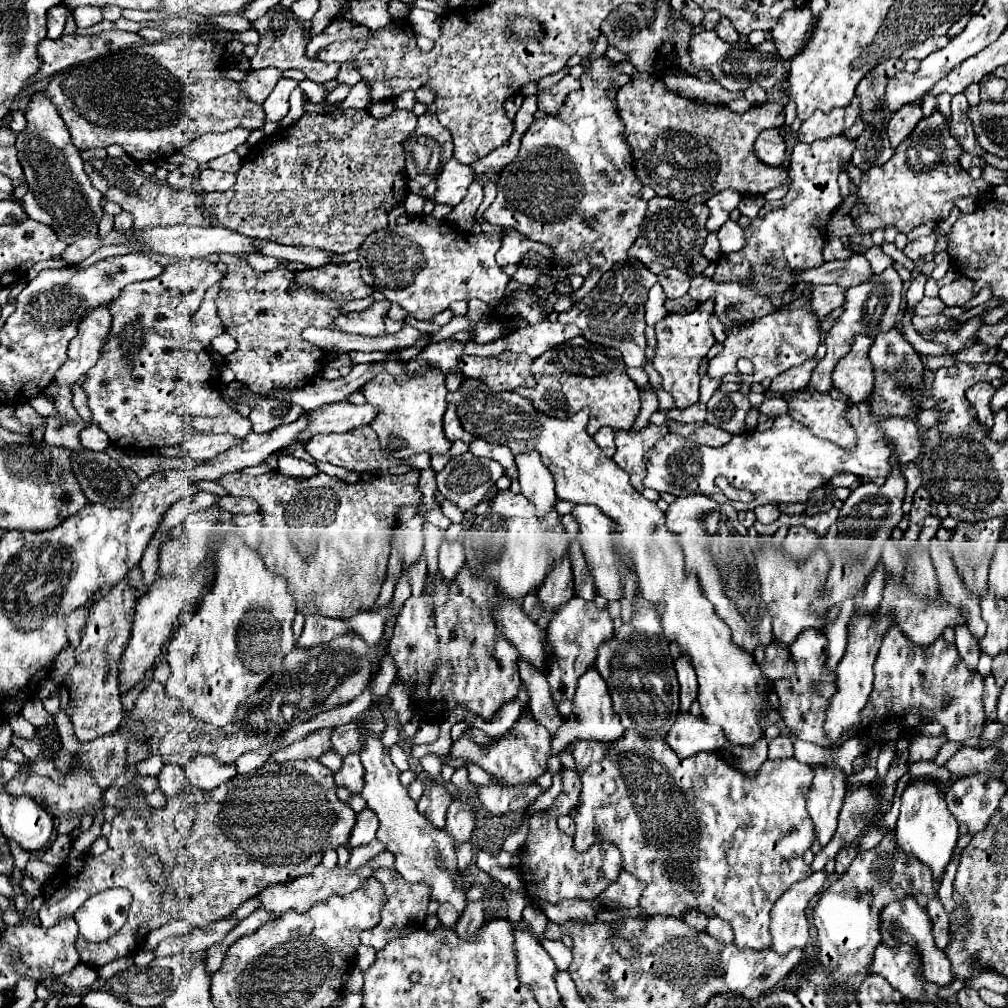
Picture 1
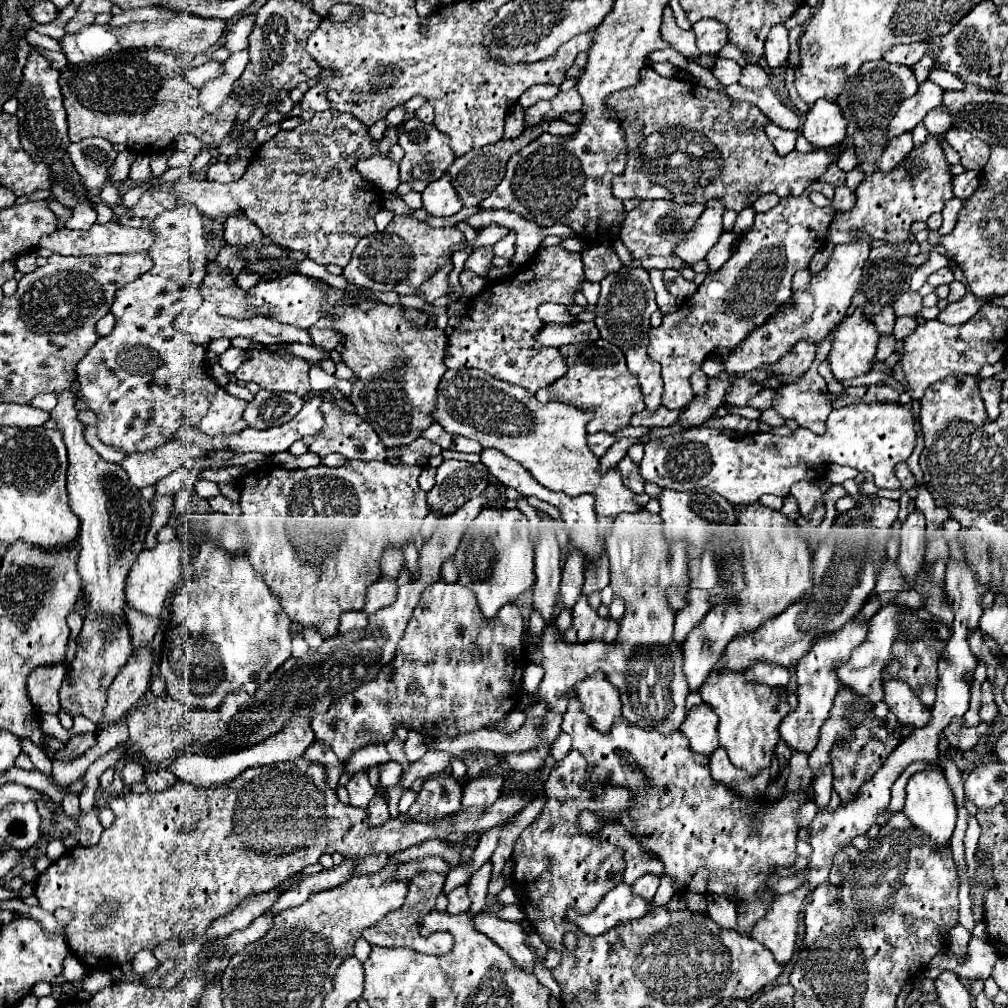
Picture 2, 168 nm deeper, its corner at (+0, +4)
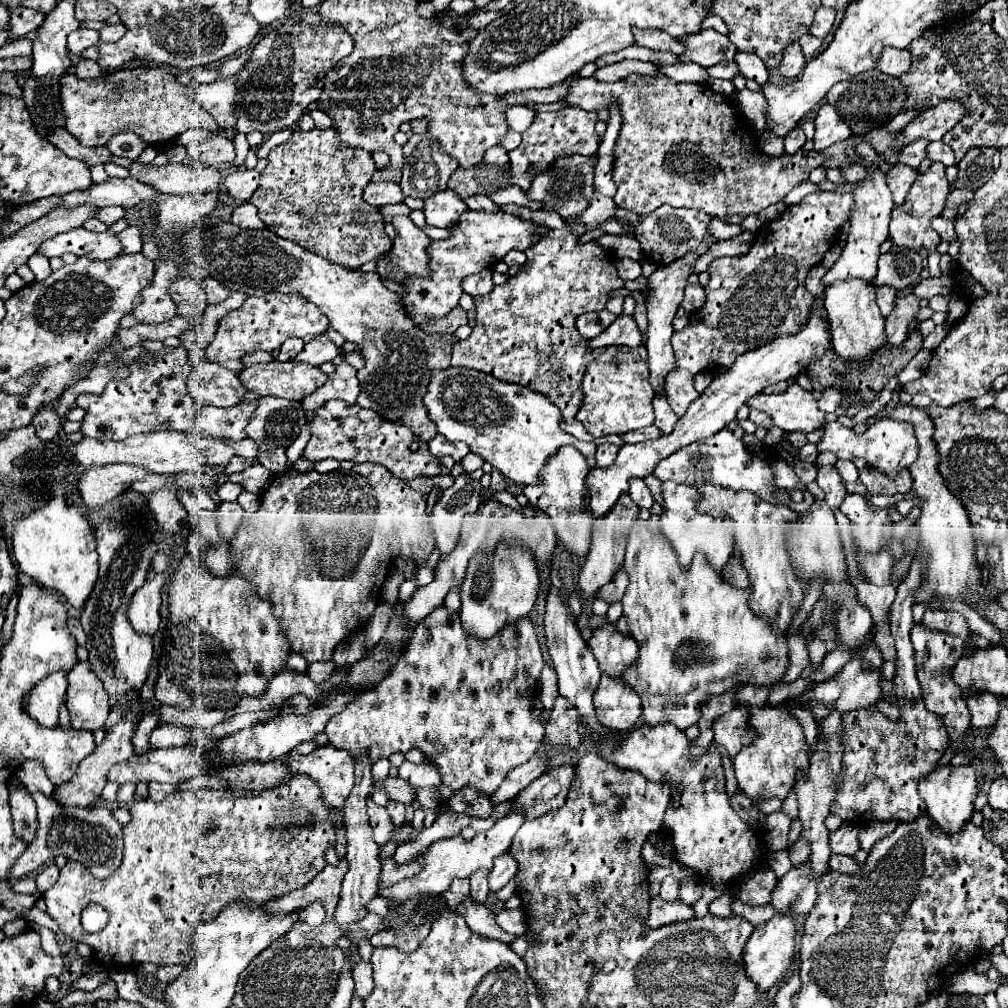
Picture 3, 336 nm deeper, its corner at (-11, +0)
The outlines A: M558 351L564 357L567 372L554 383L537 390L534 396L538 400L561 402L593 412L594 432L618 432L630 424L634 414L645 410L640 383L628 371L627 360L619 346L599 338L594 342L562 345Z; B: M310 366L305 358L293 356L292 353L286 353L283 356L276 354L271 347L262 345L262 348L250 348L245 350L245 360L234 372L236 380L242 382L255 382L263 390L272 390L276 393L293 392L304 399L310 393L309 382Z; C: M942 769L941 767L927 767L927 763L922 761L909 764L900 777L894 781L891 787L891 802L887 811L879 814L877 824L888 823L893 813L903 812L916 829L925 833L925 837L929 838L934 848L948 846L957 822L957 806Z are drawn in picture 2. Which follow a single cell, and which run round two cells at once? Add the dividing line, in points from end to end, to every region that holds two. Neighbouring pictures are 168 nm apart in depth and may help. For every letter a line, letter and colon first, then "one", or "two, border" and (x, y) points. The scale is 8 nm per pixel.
A: one
B: one
C: two, border (927, 767), (916, 771), (907, 780), (904, 786), (904, 802), (901, 811)

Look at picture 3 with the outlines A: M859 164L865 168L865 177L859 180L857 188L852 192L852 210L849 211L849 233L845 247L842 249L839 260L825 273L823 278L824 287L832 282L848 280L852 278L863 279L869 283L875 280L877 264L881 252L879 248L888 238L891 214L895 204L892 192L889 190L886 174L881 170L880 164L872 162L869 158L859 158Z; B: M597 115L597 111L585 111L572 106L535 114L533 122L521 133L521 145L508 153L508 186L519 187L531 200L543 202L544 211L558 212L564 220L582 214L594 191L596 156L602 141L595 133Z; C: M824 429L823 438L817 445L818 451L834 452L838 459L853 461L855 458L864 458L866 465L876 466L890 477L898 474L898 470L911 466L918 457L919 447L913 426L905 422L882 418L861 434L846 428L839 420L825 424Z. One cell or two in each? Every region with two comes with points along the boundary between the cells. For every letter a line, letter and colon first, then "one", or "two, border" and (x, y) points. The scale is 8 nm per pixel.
A: one
B: two, border (595, 157), (576, 153), (560, 156), (549, 168), (533, 176), (530, 188), (525, 192)
C: one

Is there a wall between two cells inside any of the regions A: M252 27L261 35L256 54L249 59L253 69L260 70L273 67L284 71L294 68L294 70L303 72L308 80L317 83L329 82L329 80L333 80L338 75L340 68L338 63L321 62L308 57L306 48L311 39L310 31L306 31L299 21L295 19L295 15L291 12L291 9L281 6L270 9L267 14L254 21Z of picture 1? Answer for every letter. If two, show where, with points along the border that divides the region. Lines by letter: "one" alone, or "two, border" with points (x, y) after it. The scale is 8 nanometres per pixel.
A: one

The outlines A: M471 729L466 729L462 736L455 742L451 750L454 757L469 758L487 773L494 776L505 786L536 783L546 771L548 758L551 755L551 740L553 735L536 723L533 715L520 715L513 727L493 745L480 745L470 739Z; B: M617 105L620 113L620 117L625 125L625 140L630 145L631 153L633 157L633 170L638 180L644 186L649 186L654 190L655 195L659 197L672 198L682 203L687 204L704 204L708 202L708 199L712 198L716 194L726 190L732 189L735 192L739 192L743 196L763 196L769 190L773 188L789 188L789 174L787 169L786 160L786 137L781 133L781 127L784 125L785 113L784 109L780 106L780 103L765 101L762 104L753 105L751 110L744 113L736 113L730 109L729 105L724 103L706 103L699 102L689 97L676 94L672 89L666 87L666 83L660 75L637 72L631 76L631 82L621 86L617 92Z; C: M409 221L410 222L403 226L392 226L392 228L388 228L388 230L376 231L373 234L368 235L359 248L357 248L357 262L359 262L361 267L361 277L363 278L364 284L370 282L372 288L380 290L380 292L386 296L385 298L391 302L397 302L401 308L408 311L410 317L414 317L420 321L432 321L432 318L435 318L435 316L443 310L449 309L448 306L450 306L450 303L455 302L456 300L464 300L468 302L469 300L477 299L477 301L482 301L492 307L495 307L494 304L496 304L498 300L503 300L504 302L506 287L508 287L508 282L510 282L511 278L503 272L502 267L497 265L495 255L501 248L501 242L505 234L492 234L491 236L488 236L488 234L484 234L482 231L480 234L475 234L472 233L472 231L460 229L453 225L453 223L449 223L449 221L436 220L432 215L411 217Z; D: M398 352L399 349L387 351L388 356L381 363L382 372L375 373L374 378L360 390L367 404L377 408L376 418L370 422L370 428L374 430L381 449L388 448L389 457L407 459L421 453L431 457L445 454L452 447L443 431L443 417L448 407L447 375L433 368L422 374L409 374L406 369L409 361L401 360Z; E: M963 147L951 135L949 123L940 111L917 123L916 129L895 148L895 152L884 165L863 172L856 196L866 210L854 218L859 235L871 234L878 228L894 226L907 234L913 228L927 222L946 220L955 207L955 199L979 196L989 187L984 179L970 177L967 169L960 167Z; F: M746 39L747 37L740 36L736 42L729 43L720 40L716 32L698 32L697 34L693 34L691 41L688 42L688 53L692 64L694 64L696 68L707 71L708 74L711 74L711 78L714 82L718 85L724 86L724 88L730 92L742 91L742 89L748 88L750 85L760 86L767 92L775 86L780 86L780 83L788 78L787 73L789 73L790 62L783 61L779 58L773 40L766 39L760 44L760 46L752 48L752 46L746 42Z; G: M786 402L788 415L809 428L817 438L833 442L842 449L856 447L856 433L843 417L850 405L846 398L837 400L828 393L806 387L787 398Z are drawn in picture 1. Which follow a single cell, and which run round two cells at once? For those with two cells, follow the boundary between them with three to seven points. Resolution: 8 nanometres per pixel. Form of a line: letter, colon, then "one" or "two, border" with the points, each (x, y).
A: one
B: two, border (780, 127), (765, 129), (755, 139), (753, 150), (769, 165), (785, 164)
C: one
D: one
E: one
F: one
G: one

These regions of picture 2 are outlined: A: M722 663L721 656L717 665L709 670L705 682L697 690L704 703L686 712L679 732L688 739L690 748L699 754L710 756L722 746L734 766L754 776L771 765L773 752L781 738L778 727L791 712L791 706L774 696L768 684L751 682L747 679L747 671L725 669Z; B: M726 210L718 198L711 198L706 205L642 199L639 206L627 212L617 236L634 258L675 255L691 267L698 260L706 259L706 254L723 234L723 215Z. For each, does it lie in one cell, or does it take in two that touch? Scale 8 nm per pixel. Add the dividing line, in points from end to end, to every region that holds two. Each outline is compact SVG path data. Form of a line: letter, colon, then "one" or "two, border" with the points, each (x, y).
A: two, border (704, 703), (711, 707), (718, 719), (716, 725), (719, 745)
B: two, border (705, 205), (694, 224), (673, 249), (674, 254)

